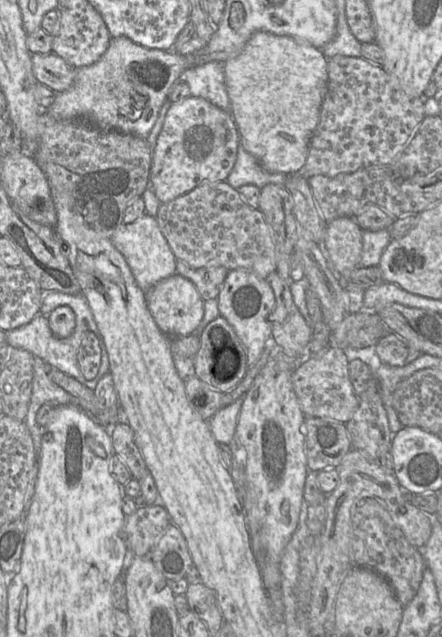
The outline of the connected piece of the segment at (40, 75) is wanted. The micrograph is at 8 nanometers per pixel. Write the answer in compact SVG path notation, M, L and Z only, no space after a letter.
M32 54L32 62L33 73L38 82L54 92L62 92L72 85L76 68L57 54Z

